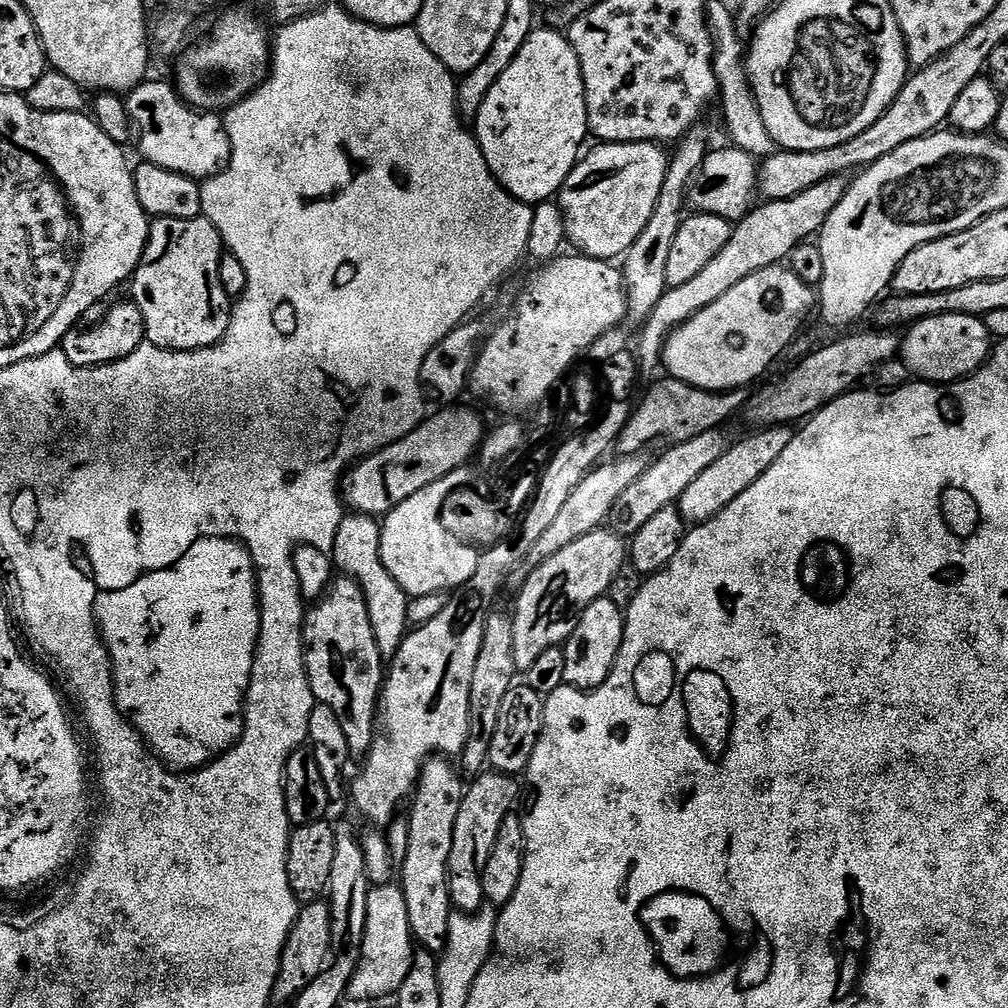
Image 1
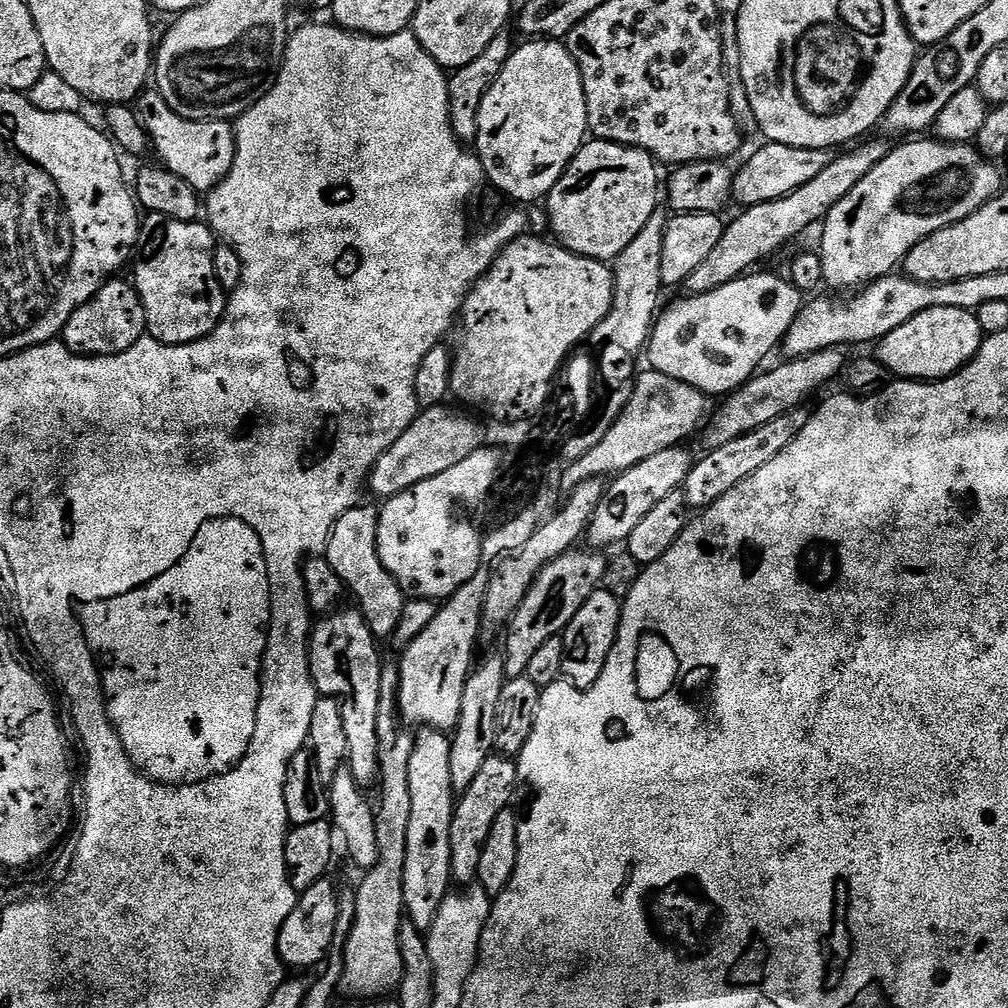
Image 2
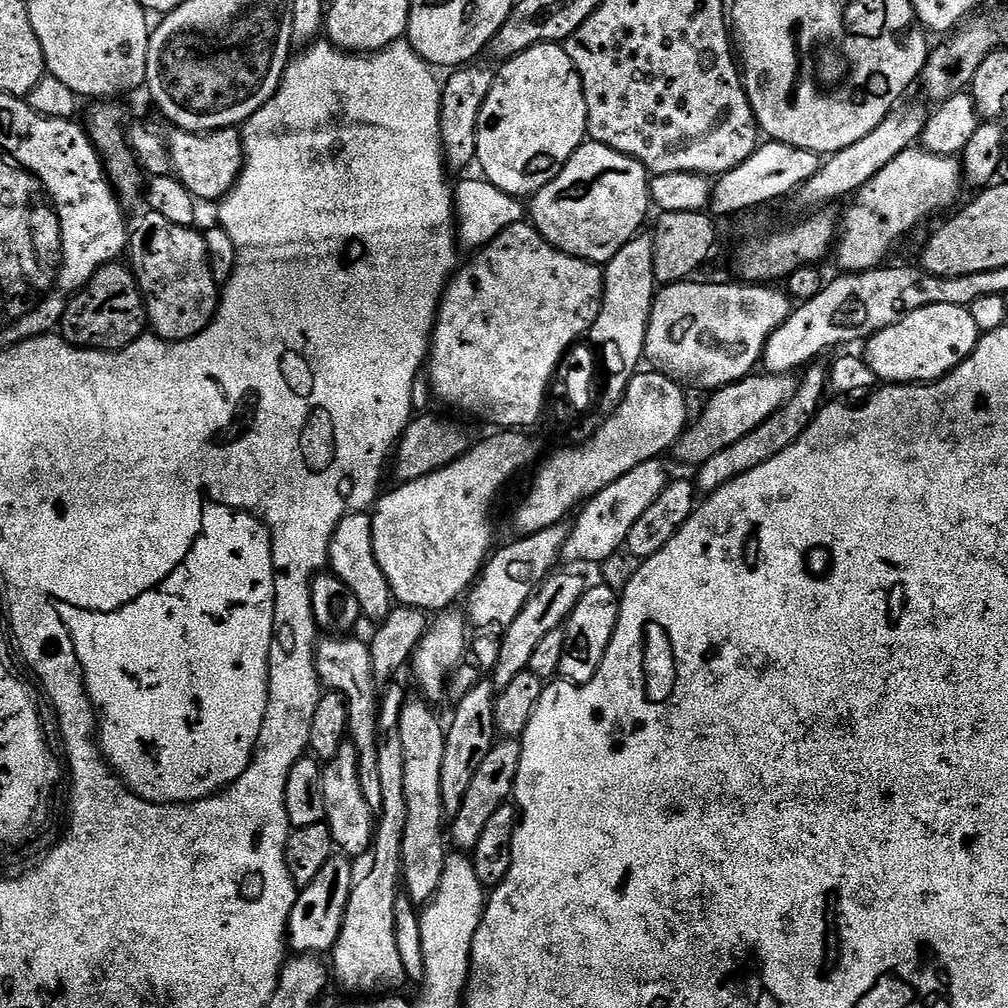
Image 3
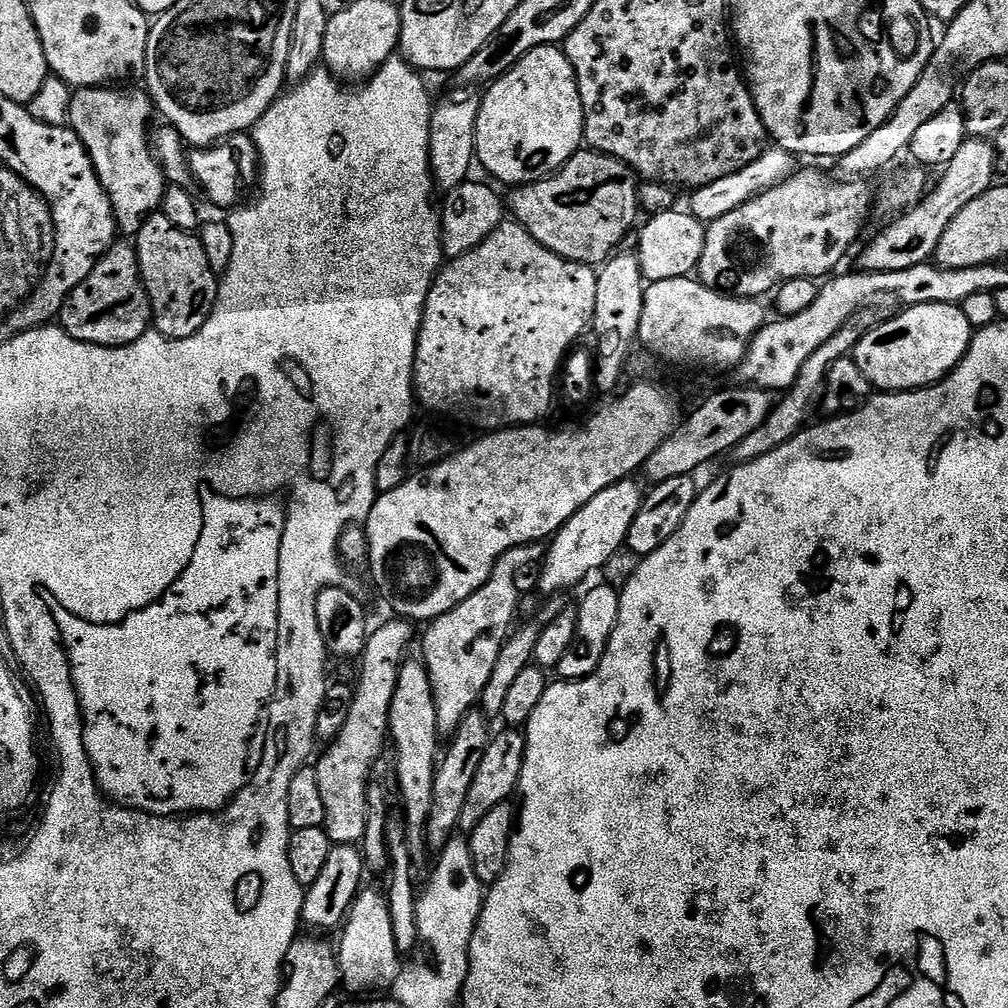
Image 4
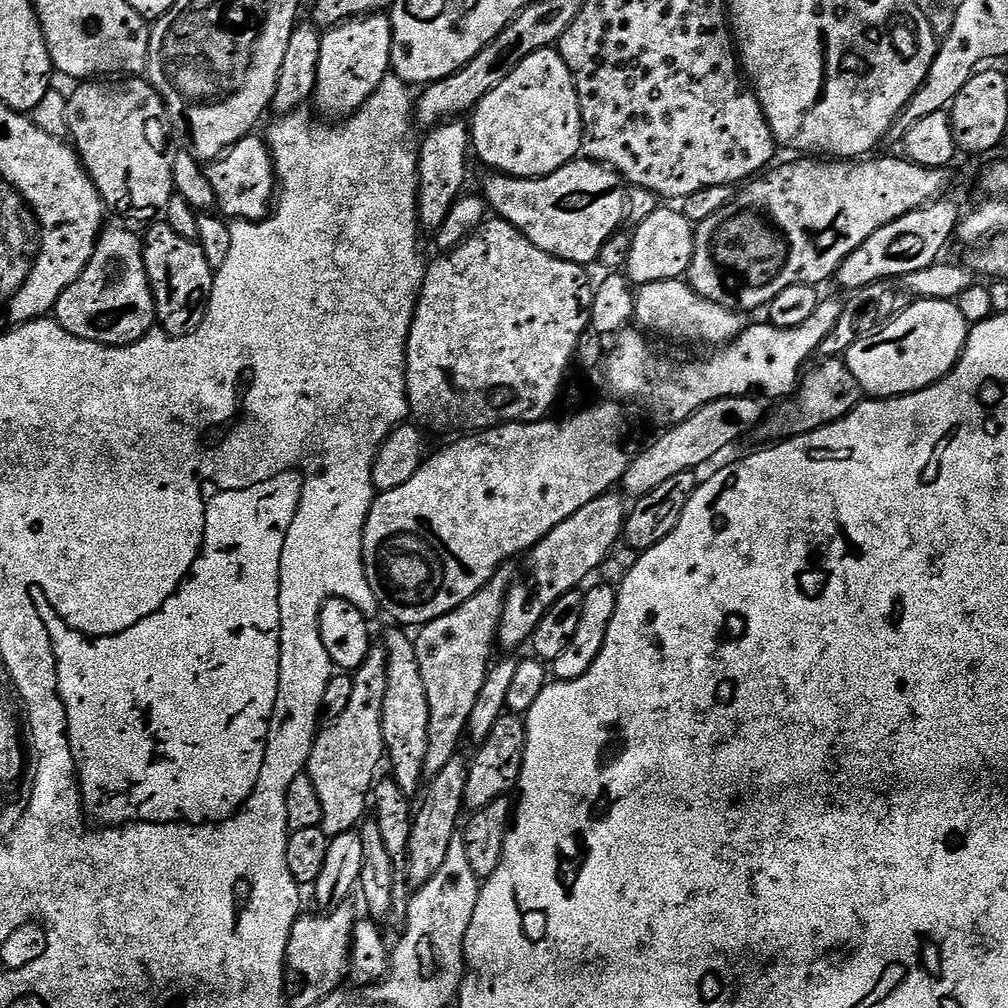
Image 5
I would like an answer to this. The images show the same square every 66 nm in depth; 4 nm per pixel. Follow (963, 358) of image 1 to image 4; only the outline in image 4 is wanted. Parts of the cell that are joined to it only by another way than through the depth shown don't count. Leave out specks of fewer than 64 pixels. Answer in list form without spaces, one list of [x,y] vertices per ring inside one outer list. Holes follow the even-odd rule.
[[[913,304],[896,313],[884,324],[865,331],[854,349],[854,359],[858,370],[866,374],[873,389],[880,392],[911,392],[913,388],[927,388],[943,380],[968,352],[974,330],[966,322],[958,304]]]

